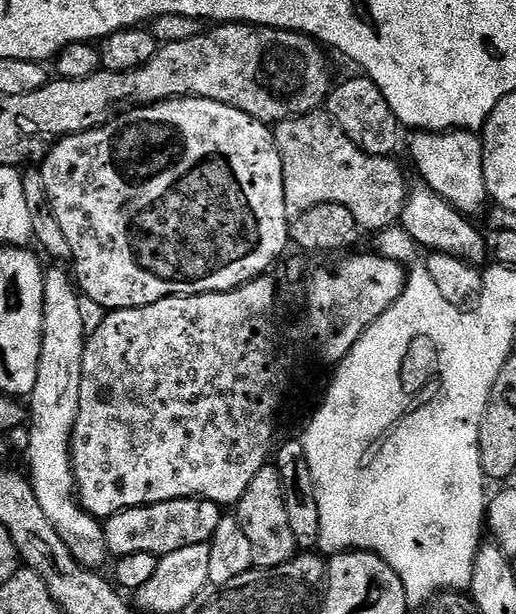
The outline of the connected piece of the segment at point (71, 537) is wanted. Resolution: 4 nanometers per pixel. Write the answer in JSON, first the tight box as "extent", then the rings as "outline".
{"extent":[27,266,110,570],"outline":[[[65,266],[46,267],[39,374],[35,378],[35,390],[27,400],[27,427],[31,434],[31,442],[27,449],[30,472],[28,475],[35,490],[35,498],[39,498],[43,514],[47,514],[47,522],[55,526],[55,534],[63,538],[67,550],[71,550],[71,554],[84,568],[101,570],[104,569],[105,560],[110,559],[105,530],[102,521],[81,506],[81,501],[75,495],[73,479],[71,437],[75,418],[79,414],[79,386],[83,374],[83,350],[87,339],[81,304],[83,305],[83,300],[79,295],[74,273]]]}

